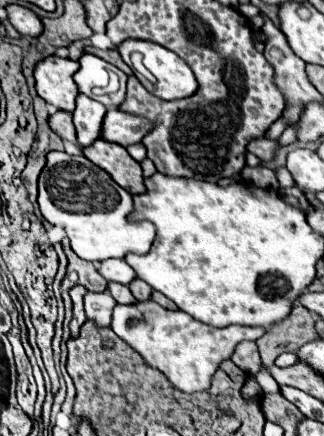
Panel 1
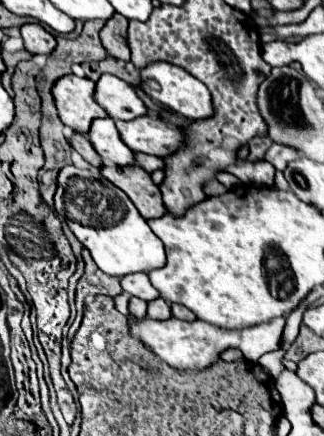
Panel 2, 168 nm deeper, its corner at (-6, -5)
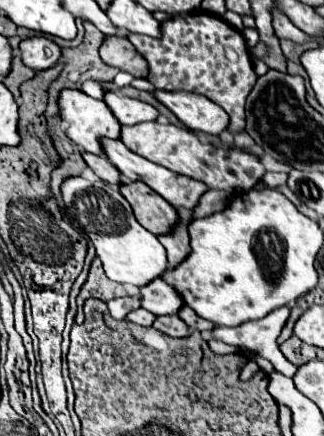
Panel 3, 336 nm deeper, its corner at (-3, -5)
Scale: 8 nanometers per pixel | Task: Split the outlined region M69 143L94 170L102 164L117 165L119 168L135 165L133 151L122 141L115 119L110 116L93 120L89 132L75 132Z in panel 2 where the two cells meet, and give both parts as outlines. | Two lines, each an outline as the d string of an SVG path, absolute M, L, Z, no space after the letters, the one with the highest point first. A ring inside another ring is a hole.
M98 117L97 120L93 120L89 132L85 135L103 164L117 165L119 168L135 165L133 151L122 141L112 117Z
M75 132L74 135L70 137L69 143L75 151L80 153L80 155L82 155L82 157L91 166L93 166L94 170L97 170L103 164L102 159L98 156L98 153L95 153L95 149L92 147L92 143L90 143L87 135Z

